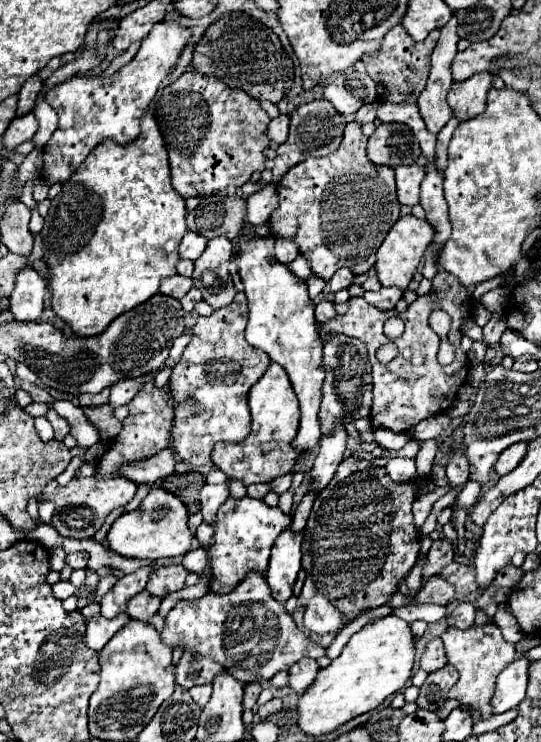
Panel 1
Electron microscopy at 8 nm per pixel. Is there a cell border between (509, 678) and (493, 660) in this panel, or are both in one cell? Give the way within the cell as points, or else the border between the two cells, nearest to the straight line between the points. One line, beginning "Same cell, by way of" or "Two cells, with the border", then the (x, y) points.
Two cells, with the border (493, 716), (491, 700), (495, 691), (497, 678), (500, 676), (500, 673), (508, 665), (510, 665), (512, 661), (515, 660)

